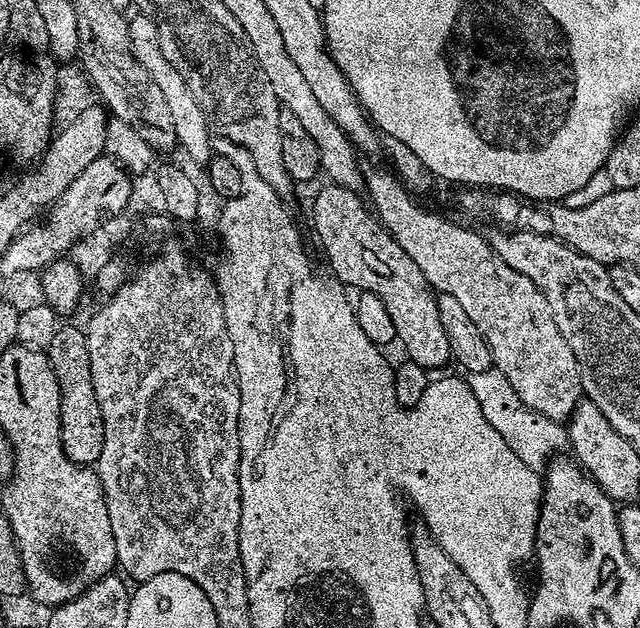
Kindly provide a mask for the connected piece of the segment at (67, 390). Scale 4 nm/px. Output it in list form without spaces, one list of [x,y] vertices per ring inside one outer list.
[[[64,323],[57,328],[45,351],[53,366],[53,374],[57,374],[57,386],[61,394],[61,446],[75,464],[98,465],[101,446],[105,446],[105,422],[101,418],[101,406],[97,406],[97,394],[93,390],[87,333],[82,327],[74,328]]]

